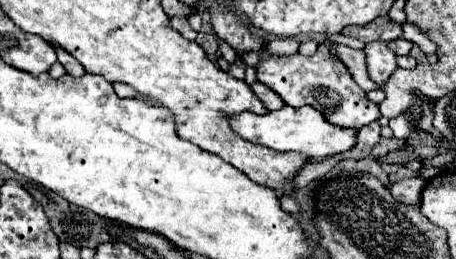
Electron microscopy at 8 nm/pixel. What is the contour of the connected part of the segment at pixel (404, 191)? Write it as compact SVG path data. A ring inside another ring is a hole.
M413 177L413 179L403 179L403 181L395 181L391 185L391 195L395 197L395 201L405 203L405 205L415 205L421 199L423 187L427 185L425 179L421 177Z

